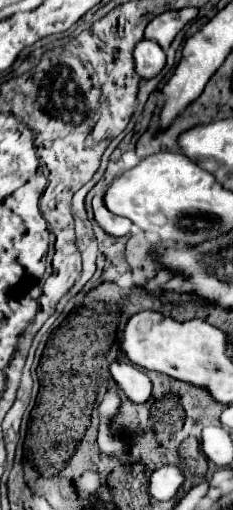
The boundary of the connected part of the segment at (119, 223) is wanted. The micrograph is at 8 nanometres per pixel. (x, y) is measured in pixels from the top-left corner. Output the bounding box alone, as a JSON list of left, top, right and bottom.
[93,194,131,236]

